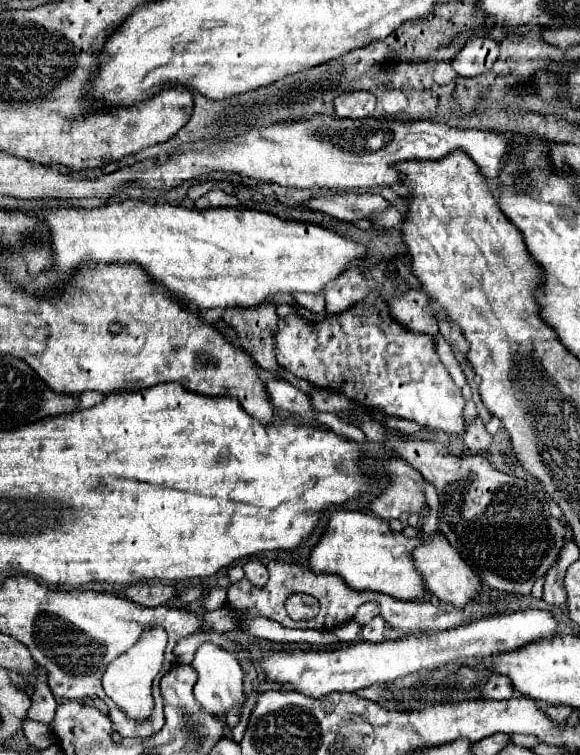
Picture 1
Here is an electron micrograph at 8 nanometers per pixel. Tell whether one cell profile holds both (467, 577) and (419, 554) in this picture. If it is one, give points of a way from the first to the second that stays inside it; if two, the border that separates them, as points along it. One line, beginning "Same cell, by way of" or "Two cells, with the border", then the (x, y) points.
Same cell, by way of (448, 560)

